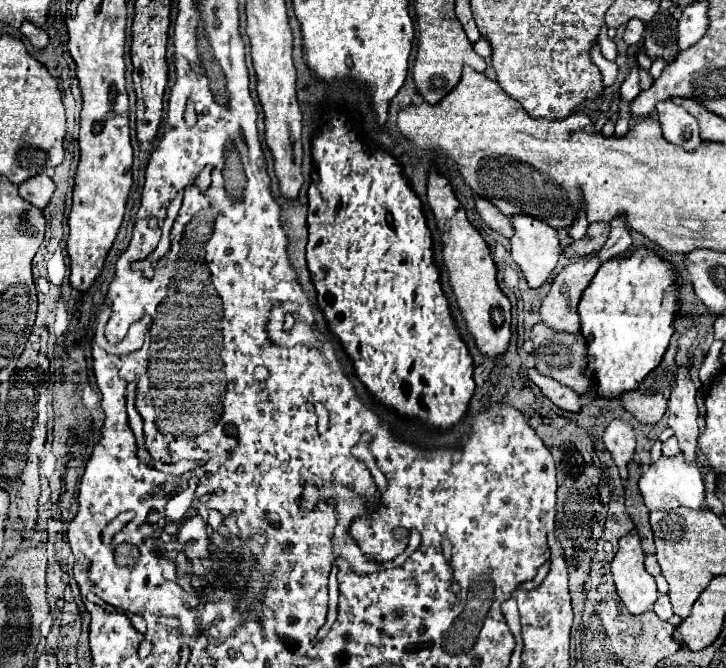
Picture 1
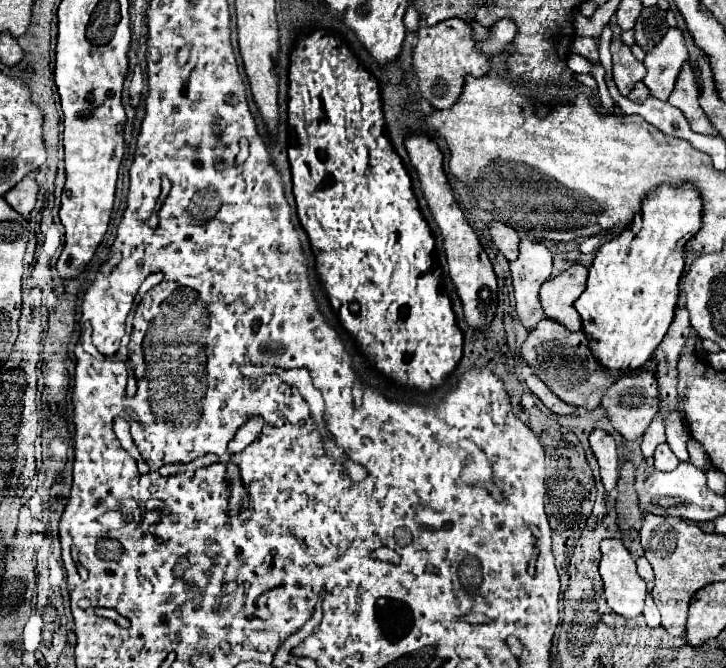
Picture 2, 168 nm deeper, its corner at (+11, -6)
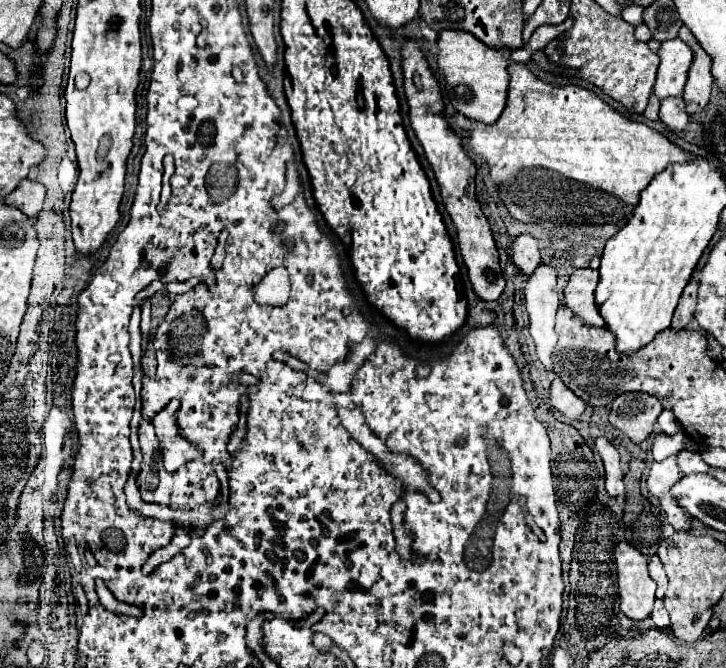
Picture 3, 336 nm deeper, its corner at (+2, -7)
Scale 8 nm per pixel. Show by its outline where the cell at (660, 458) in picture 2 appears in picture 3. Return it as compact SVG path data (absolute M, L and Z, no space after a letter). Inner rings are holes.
M682 449L678 455L676 455L676 463L680 467L680 471L684 475L690 475L690 473L708 473L710 467L702 461L702 457L696 453L696 451L688 451L688 449Z

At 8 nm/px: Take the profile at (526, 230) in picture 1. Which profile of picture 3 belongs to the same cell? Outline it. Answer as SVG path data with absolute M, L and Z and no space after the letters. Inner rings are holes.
M548 263L538 265L538 269L526 279L524 287L526 311L530 317L530 335L536 343L536 353L542 365L552 371L552 349L556 345L554 317L560 307L556 291L556 269Z

